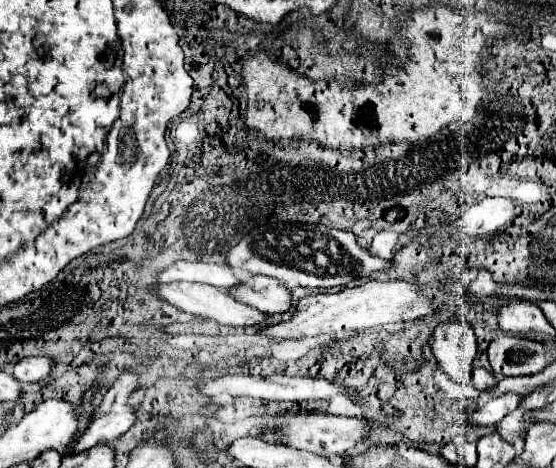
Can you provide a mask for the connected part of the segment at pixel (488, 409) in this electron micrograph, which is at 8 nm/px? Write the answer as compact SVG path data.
M504 394L504 398L494 398L488 404L484 404L480 410L468 412L466 418L470 424L474 426L488 426L488 424L496 424L500 422L506 414L510 414L516 406L518 406L520 398L516 398L516 394Z

